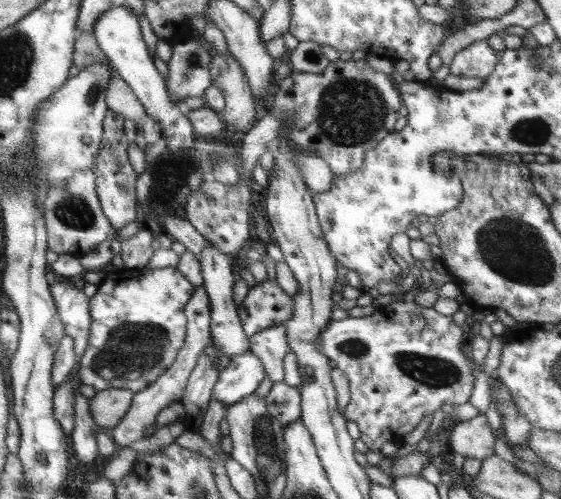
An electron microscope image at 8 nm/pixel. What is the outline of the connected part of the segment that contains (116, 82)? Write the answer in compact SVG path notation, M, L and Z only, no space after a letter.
M112 77L104 93L108 109L121 114L126 119L134 120L137 128L140 128L146 116L146 109L123 78Z

